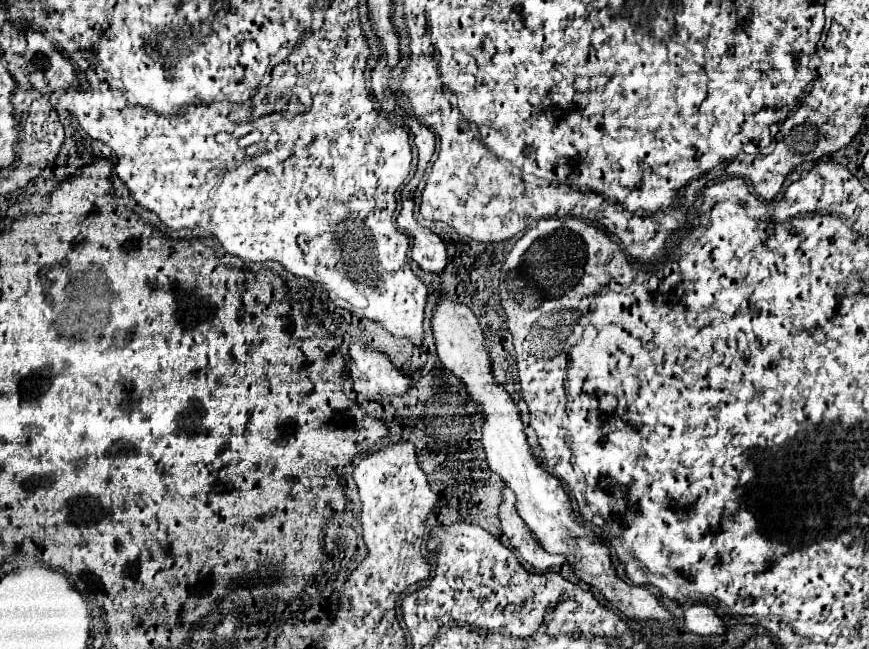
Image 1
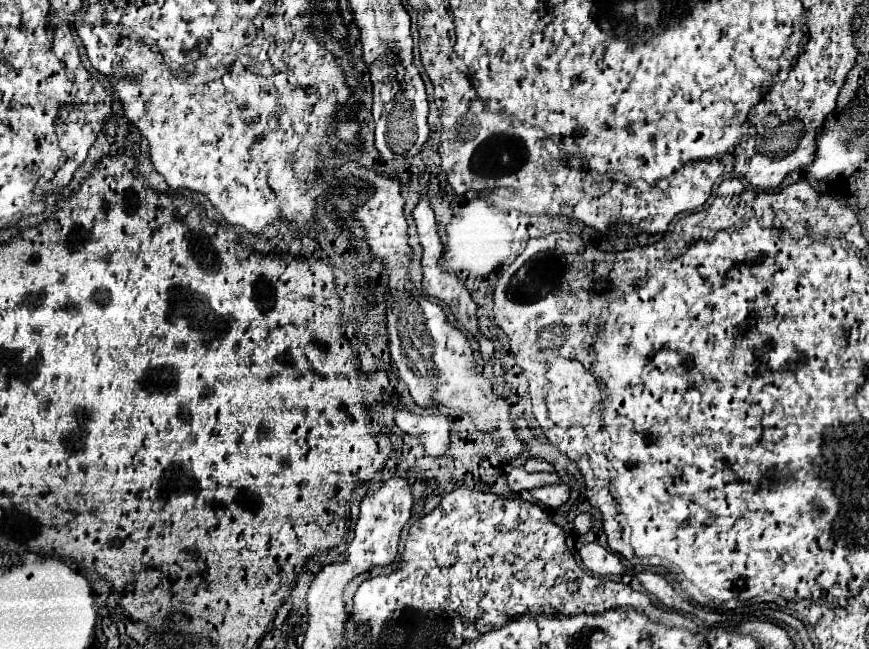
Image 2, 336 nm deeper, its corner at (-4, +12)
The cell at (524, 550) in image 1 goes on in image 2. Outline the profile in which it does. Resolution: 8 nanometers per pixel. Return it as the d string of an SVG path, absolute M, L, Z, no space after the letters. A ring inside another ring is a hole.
M512 467L506 479L512 495L520 495L522 491L542 487L546 485L546 481L562 481L558 473L528 473L524 467Z

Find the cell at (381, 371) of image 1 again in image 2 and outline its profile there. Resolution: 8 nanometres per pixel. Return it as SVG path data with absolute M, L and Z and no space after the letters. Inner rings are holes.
M396 407L394 421L404 433L420 437L428 455L438 457L448 451L450 423L440 411L436 413L436 409L432 409L428 415L416 415L404 407Z

